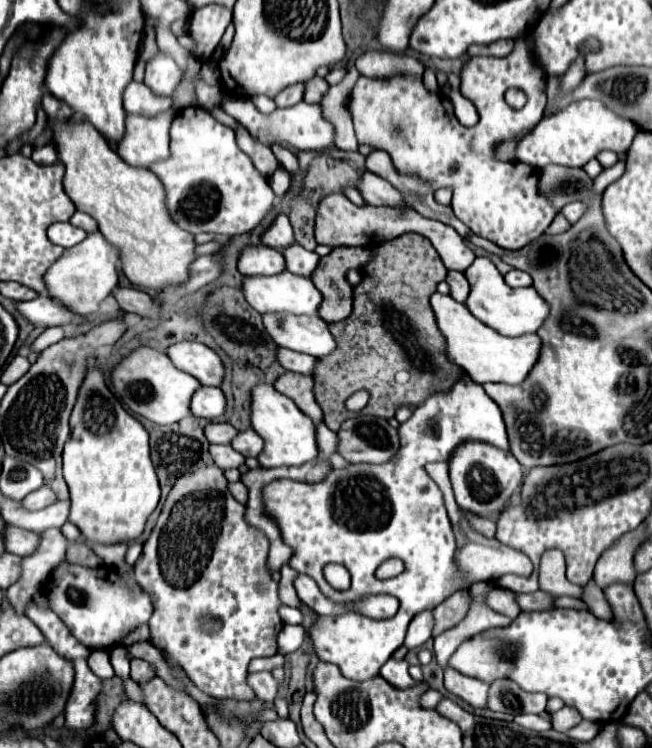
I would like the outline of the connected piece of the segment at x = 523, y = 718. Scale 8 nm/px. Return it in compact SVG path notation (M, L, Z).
M519 714L519 716L515 716L515 722L519 726L525 726L525 728L531 728L531 730L537 730L537 732L551 730L551 722L543 716L537 716L537 714Z

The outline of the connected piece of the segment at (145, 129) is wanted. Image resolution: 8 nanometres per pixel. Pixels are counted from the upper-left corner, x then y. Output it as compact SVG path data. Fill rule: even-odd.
M167 110L155 118L127 116L127 132L117 144L119 156L137 168L149 168L153 162L169 158L169 126L175 110Z

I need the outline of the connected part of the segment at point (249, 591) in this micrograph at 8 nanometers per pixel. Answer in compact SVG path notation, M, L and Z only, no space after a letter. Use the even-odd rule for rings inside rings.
M215 464L195 470L195 474L177 478L165 500L161 516L143 546L143 554L133 566L133 574L135 582L139 582L139 586L151 596L155 606L149 620L153 646L165 652L171 662L181 666L201 692L213 698L249 700L255 698L255 694L251 686L247 686L247 666L257 656L277 654L277 634L283 626L279 606L283 602L279 598L279 586L271 578L267 566L269 538L261 530L247 526L247 520L243 518L245 508L233 500L227 484L225 472ZM205 618L219 620L219 630L205 632L201 628L201 620Z

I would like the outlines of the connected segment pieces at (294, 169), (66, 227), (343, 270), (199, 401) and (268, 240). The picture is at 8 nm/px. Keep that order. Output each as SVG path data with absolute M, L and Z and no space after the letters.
M275 144L275 146L273 146L273 154L275 154L275 158L279 160L279 164L281 164L287 172L291 172L291 174L297 174L297 172L299 172L299 160L297 160L297 156L295 156L291 150Z
M55 222L49 226L47 236L53 244L59 244L63 248L71 248L71 246L79 244L87 236L87 232L83 228L73 226L71 222Z
M341 246L341 248L333 248L331 254L323 256L317 270L313 272L311 280L317 286L317 290L323 294L323 302L319 306L319 316L333 324L333 322L341 322L345 320L351 310L353 310L353 286L347 280L347 272L349 270L361 270L363 266L367 266L367 262L373 258L373 250L365 248L365 246Z
M203 386L195 392L193 400L191 400L191 412L199 418L207 418L207 420L215 420L219 416L223 416L227 408L227 400L225 394L221 392L221 388L209 388Z
M279 214L277 220L271 224L271 228L263 234L263 244L275 248L275 250L285 250L285 246L295 244L295 234L291 228L291 222L285 214Z

